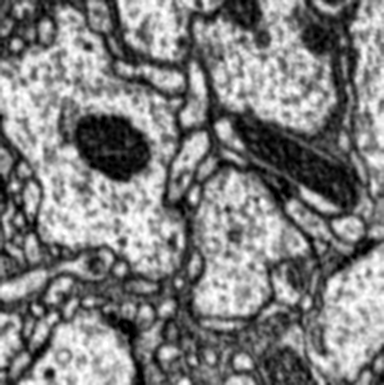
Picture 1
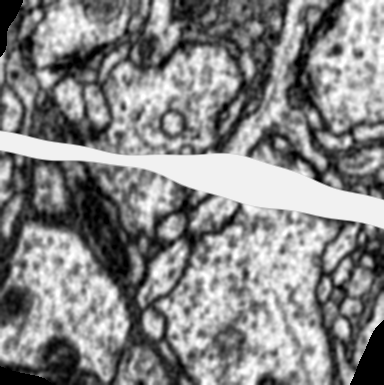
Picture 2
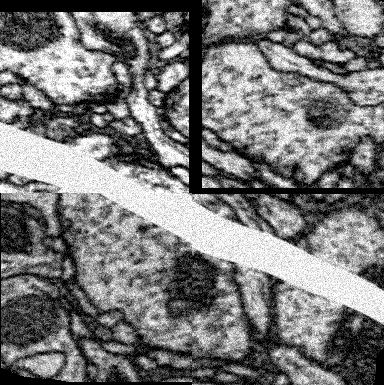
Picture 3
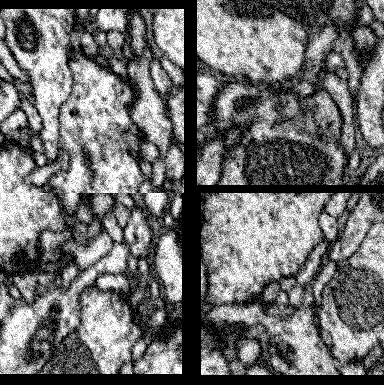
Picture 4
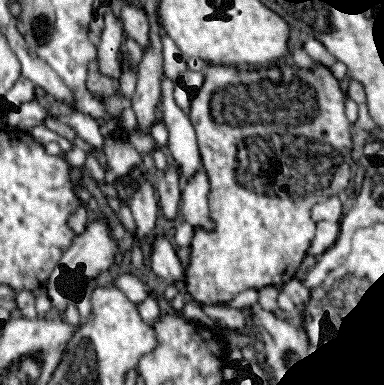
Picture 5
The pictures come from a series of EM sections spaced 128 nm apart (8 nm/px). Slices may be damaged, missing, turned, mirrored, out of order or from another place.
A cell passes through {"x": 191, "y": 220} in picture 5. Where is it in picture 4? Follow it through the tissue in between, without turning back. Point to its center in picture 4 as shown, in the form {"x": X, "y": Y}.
{"x": 207, "y": 171}

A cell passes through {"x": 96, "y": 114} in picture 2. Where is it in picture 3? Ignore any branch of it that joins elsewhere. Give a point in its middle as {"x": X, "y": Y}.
{"x": 106, "y": 320}

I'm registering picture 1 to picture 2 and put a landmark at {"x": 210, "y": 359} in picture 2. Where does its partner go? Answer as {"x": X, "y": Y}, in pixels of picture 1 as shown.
{"x": 106, "y": 70}

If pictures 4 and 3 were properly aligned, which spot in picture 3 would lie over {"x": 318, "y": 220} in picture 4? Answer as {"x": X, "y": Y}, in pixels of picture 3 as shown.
{"x": 115, "y": 308}

